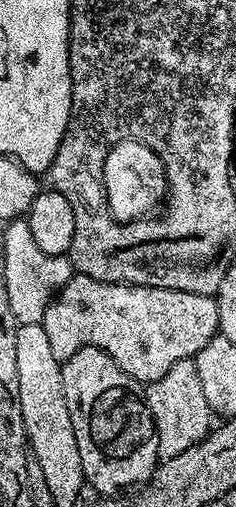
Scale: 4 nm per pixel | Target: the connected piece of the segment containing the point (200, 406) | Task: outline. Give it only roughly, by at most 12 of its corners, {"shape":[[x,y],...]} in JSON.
{"shape":[[193,358],[176,360],[144,397],[163,459],[210,433]]}

